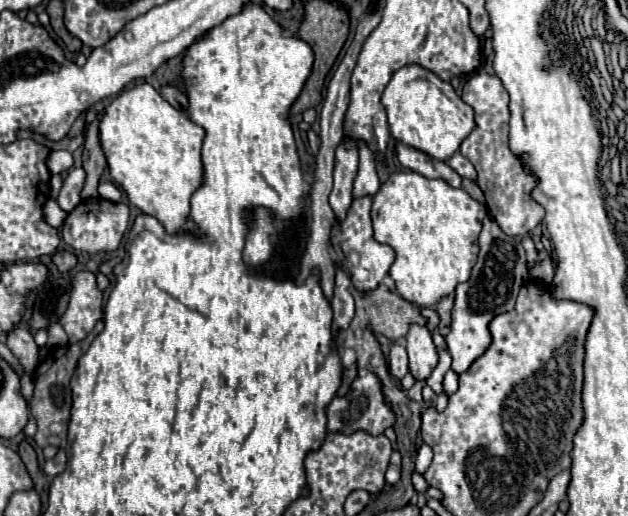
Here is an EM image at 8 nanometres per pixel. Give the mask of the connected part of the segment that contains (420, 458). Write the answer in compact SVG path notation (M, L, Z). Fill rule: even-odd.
M423 444L423 446L421 446L421 450L419 450L419 454L417 454L415 470L417 470L419 474L423 474L423 468L427 468L427 466L431 464L431 458L433 458L433 452L431 452L431 448L429 448L427 444Z

